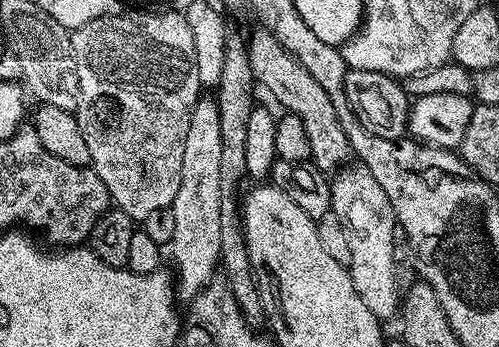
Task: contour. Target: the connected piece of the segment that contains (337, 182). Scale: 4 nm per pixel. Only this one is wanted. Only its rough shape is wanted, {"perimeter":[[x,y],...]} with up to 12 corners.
{"perimeter":[[359,161],[330,182],[331,214],[350,237],[358,297],[387,321],[398,224],[382,185]]}

